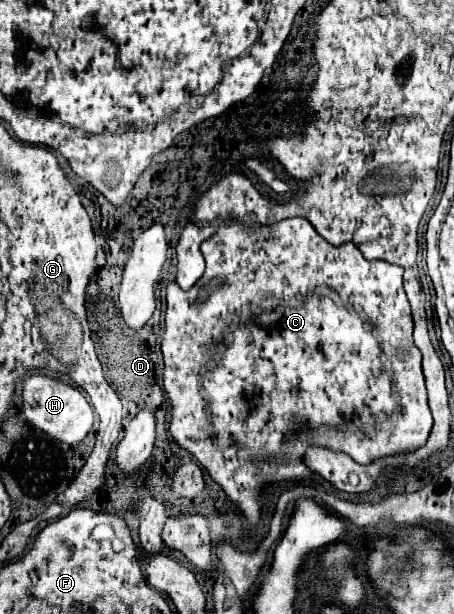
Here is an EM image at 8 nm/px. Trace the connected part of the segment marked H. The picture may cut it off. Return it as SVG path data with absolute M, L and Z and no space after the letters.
M42 374L26 376L22 390L22 412L32 426L70 446L84 442L94 424L94 412L78 388Z

